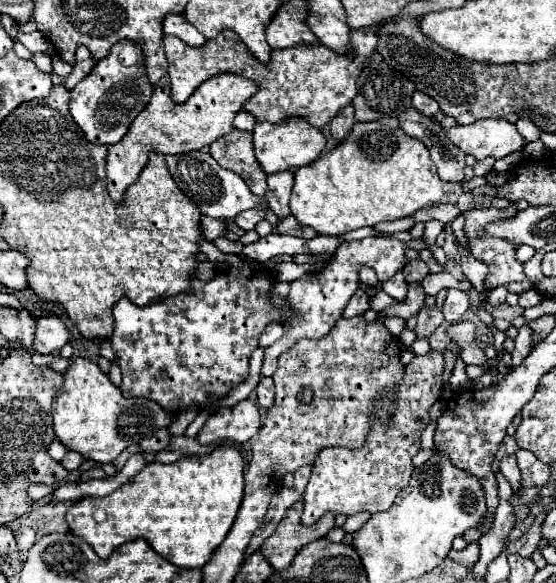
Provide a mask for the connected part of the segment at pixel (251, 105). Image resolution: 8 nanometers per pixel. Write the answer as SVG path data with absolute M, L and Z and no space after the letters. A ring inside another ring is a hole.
M379 25L367 27L365 31L349 29L349 41L353 45L353 53L335 53L323 43L315 41L313 45L299 43L291 49L273 49L269 63L261 63L255 59L245 43L235 35L235 31L225 29L215 39L209 39L203 47L187 47L177 37L165 35L165 55L169 61L169 79L171 79L171 99L175 103L183 103L191 97L191 93L217 73L237 73L247 79L253 79L259 85L259 91L243 105L249 113L255 115L257 121L279 123L285 117L305 117L315 127L323 127L329 123L339 109L347 107L357 95L357 77L365 67L367 59L377 51L379 41Z

